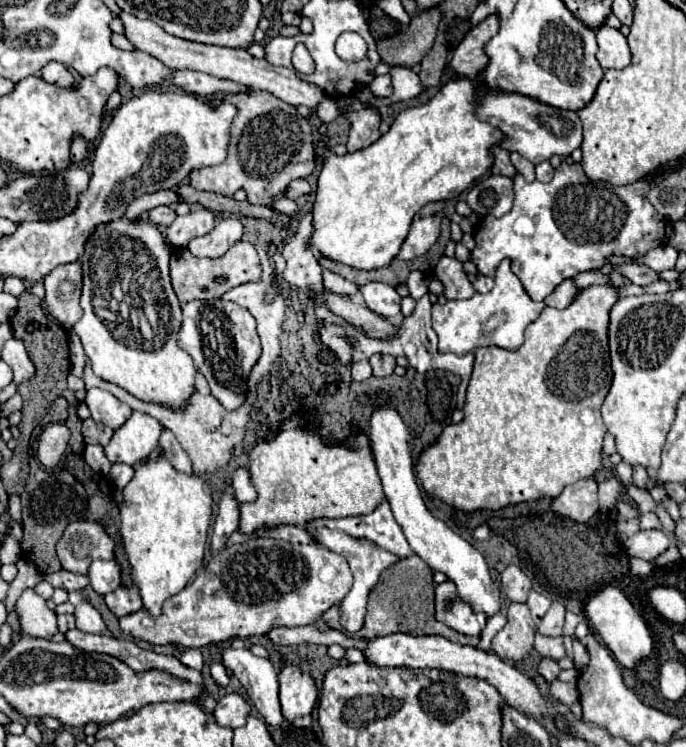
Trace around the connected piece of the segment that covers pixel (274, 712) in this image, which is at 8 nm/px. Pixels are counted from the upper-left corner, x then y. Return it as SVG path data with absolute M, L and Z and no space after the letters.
M223 648L223 666L245 686L255 710L275 728L289 728L281 714L277 672L267 658L253 656L247 648Z

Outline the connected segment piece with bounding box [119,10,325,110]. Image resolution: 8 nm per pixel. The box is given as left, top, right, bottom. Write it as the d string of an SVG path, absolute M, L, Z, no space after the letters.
M123 10L119 12L119 18L121 18L123 28L125 28L123 30L125 38L137 50L161 60L169 68L175 68L175 70L197 70L197 72L205 72L205 74L211 74L211 76L217 76L217 78L235 80L235 82L247 84L247 86L257 88L257 90L267 90L273 96L277 96L279 100L289 102L293 106L305 104L311 110L317 110L319 102L325 98L325 92L319 86L297 78L297 74L293 70L287 70L287 68L281 68L281 66L273 66L267 60L259 60L259 58L251 56L247 50L241 50L241 48L219 48L219 46L207 46L207 44L197 44L197 42L191 42L191 40L183 40L183 38L167 34L155 22L141 20L141 18L137 18L133 14L127 14Z

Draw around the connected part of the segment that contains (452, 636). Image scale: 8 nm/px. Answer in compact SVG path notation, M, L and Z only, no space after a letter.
M409 556L393 566L389 566L377 586L369 594L369 606L367 606L367 616L365 616L365 626L361 632L357 632L357 638L367 638L373 640L377 636L385 636L391 632L405 632L405 634L439 634L451 642L465 644L465 646L477 646L479 638L457 634L455 630L449 630L445 624L435 620L435 608L433 608L433 572L431 568L419 558L419 556Z

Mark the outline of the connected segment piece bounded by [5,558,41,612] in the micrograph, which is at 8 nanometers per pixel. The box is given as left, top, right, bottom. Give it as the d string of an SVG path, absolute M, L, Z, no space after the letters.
M19 558L19 560L15 562L15 566L17 566L17 576L15 576L15 580L9 584L7 598L5 598L5 606L7 606L9 612L15 608L15 602L17 602L17 598L21 596L21 592L23 592L25 588L33 588L33 586L39 582L39 578L41 578L41 572L37 570L37 566L33 566L31 562L27 562L27 560L23 560L23 558Z

